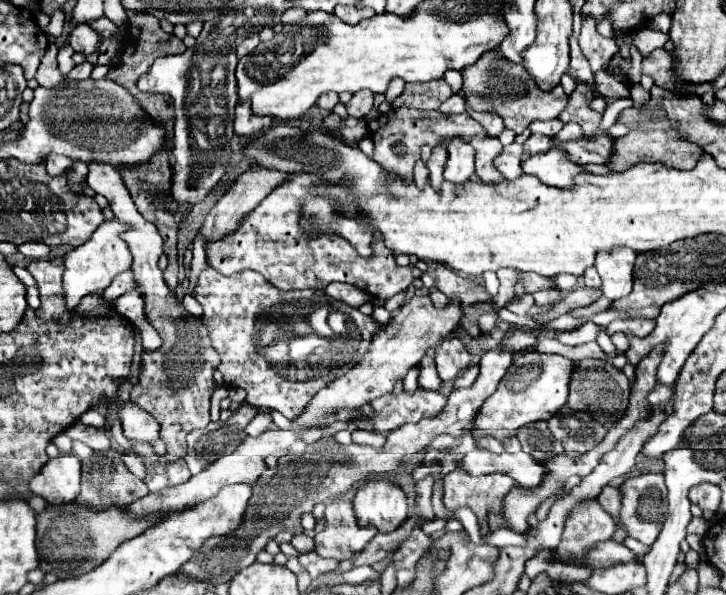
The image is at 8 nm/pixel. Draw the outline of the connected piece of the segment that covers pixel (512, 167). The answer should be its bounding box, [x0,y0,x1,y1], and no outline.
[494,143,522,179]

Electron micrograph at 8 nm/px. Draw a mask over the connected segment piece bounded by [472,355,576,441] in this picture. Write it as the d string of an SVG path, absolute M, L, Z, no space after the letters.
M544 355L540 365L512 365L502 377L496 393L488 397L474 421L474 439L492 435L498 441L516 435L516 429L534 421L548 421L568 403L568 383L574 371L574 361L560 355Z

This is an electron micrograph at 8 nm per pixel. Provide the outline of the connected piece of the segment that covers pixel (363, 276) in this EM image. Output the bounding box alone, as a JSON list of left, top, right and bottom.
[206,173,414,301]

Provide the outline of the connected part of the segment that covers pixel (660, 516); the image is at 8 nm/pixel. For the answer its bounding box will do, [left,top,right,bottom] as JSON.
[620,473,668,545]

